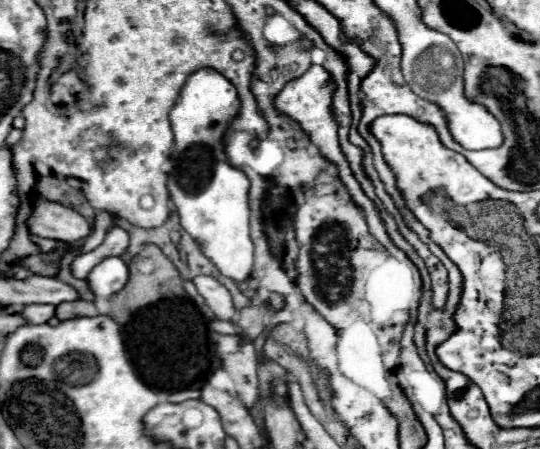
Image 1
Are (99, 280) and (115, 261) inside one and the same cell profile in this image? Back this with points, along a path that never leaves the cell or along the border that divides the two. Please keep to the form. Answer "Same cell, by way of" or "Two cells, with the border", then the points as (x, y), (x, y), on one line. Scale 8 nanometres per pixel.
Same cell, by way of (109, 272)

